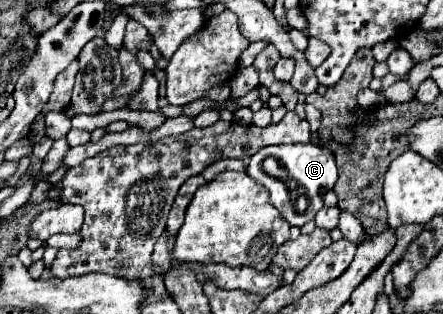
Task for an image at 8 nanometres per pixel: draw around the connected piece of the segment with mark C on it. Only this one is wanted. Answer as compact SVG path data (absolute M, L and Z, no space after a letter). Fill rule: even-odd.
M307 143L307 145L277 145L277 147L267 147L259 149L247 165L247 175L255 179L259 185L263 185L269 191L269 203L279 209L283 219L287 219L289 225L305 225L315 217L315 213L323 207L323 195L335 185L337 181L337 167L335 167L335 157L329 149L323 149L319 145ZM265 157L275 157L279 165L287 171L287 177L269 177L261 163Z

